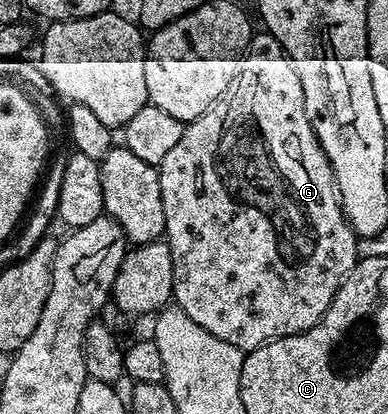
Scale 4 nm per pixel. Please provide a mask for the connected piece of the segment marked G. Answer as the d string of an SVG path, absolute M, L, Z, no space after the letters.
M267 31L254 36L250 40L248 55L241 58L241 69L235 75L231 87L223 91L223 95L203 115L186 124L183 136L174 149L163 158L159 167L159 187L163 195L163 215L165 216L165 236L171 259L173 260L173 301L176 308L183 312L203 331L215 335L215 339L223 339L223 343L231 343L231 347L248 351L258 349L280 337L290 337L296 333L307 331L320 323L328 313L339 287L345 277L357 266L356 233L349 225L345 212L341 210L341 199L337 196L337 184L333 178L333 168L329 166L327 155L307 119L305 100L303 99L303 83L299 83L299 75L293 66L293 60L282 55L283 50L278 41Z

